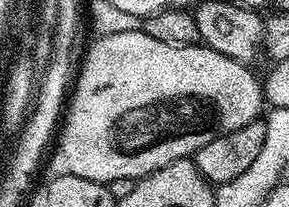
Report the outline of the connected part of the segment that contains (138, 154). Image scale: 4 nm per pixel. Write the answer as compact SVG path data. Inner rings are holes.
M138 29L127 33L115 33L114 35L102 35L94 38L94 43L88 44L84 52L84 58L80 62L80 68L76 74L75 82L72 84L73 100L68 100L67 110L63 115L63 122L59 127L59 138L57 145L57 168L63 175L74 175L75 177L87 177L87 181L104 183L108 185L116 179L143 179L152 171L163 169L163 165L171 165L171 161L179 161L196 156L207 141L215 141L215 137L231 133L235 129L243 129L243 125L253 122L262 114L263 87L248 70L246 64L231 57L223 57L223 53L215 53L215 49L198 45L195 47L176 47L175 45L163 45L163 41L155 41L155 37L145 34L144 30Z

